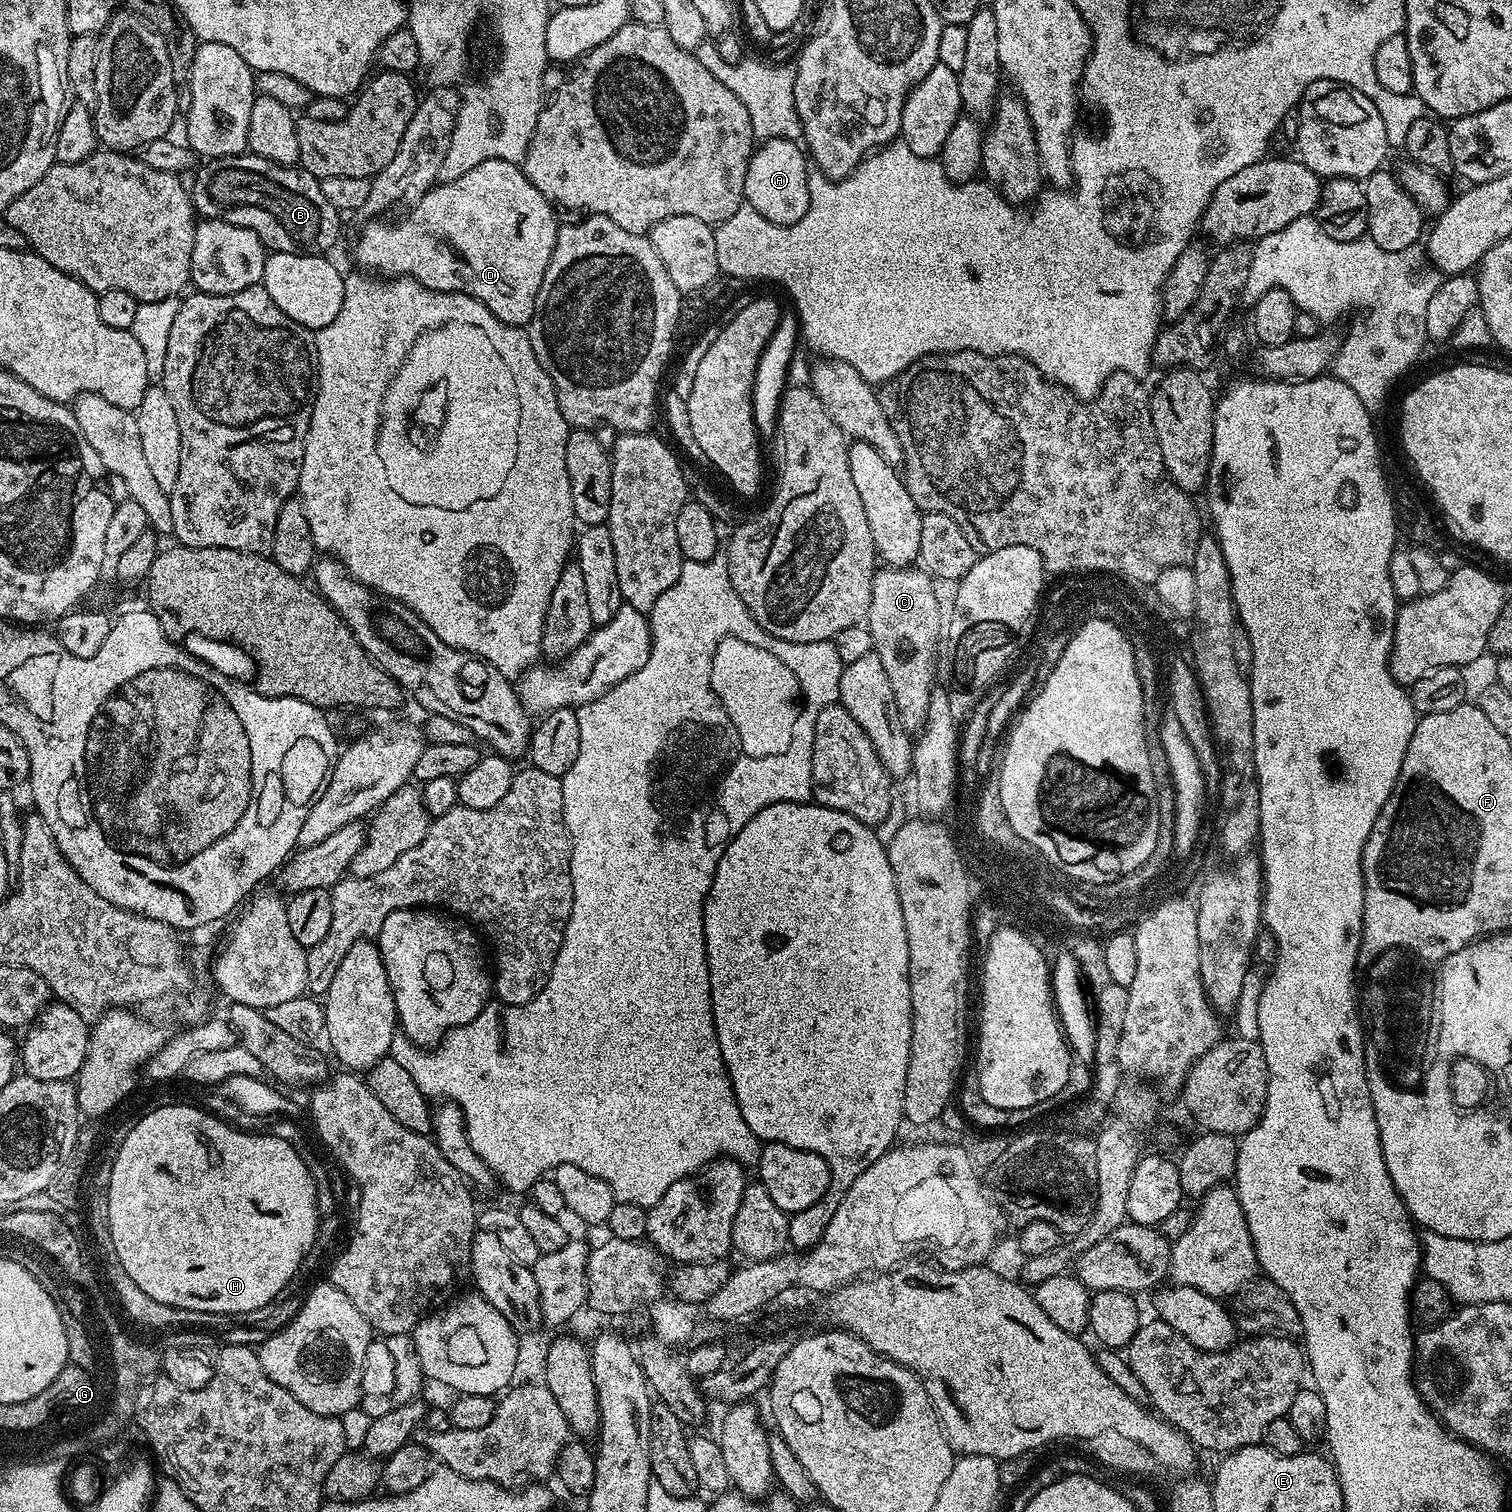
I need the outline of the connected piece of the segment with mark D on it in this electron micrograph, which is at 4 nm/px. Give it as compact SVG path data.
M510 160L482 162L482 166L474 166L474 170L462 174L462 178L437 183L427 194L419 197L415 203L416 205L397 224L387 224L384 218L372 218L367 221L368 225L361 230L360 237L356 240L356 260L364 267L361 269L372 274L379 274L384 278L408 275L413 280L419 280L422 286L426 286L435 292L465 292L467 296L482 301L490 310L490 314L494 314L494 318L517 326L529 324L534 314L538 290L542 286L542 278L546 278L546 270L550 266L550 258L554 254L558 219L556 220L557 209L552 201L541 194L538 186L534 186L530 182L530 178L526 178L523 167L519 163Z

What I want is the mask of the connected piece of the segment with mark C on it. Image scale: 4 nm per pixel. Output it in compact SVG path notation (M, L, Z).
M884 566L872 579L866 623L872 635L874 655L882 662L886 678L890 678L890 690L894 690L894 706L898 706L900 721L909 734L918 732L933 694L932 644L942 636L940 600L936 597L935 587L937 585L932 577L916 566Z

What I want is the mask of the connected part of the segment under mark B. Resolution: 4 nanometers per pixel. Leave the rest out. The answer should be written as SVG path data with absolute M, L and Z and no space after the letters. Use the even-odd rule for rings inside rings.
M241 154L209 159L190 180L192 207L201 217L225 220L254 230L265 249L286 254L331 253L340 236L341 213L330 206L317 177L299 166L275 164L261 156Z

